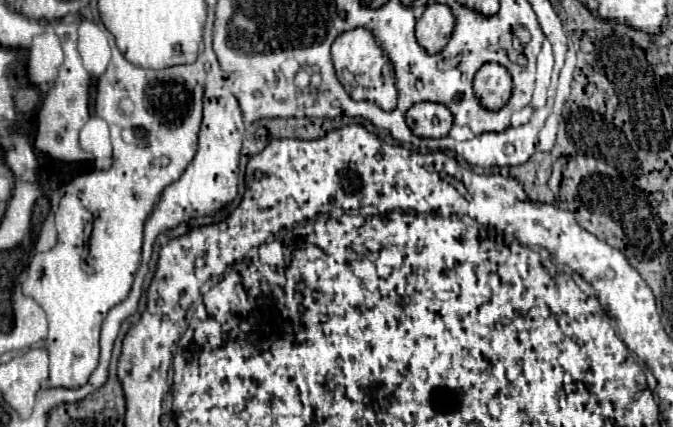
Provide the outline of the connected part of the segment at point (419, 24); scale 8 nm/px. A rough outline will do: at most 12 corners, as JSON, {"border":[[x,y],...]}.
{"border":[[442,3],[426,7],[416,21],[418,43],[428,53],[446,47],[456,25]]}

